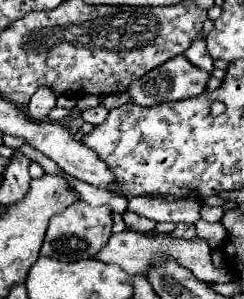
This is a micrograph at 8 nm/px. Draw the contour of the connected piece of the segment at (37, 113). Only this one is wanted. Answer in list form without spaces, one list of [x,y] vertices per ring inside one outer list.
[[[39,89],[39,91],[31,97],[31,101],[29,101],[29,107],[27,107],[29,117],[35,119],[35,121],[47,119],[49,111],[55,107],[55,99],[57,99],[57,95],[53,95],[53,91],[49,91],[49,89]]]

